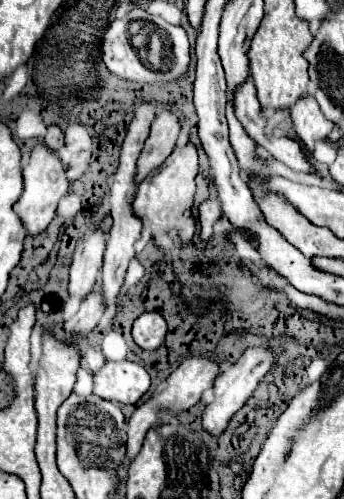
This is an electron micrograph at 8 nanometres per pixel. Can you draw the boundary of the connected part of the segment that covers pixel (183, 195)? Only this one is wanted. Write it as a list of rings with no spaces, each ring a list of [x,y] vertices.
[[[187,142],[185,146],[175,148],[173,154],[139,184],[137,198],[133,202],[133,210],[141,218],[143,226],[153,228],[153,238],[161,250],[173,248],[173,240],[169,238],[171,228],[179,230],[183,244],[187,244],[195,234],[197,218],[193,216],[193,198],[195,198],[195,190],[197,190],[197,186],[195,186],[197,174],[199,174],[197,148],[195,148],[195,144]]]

